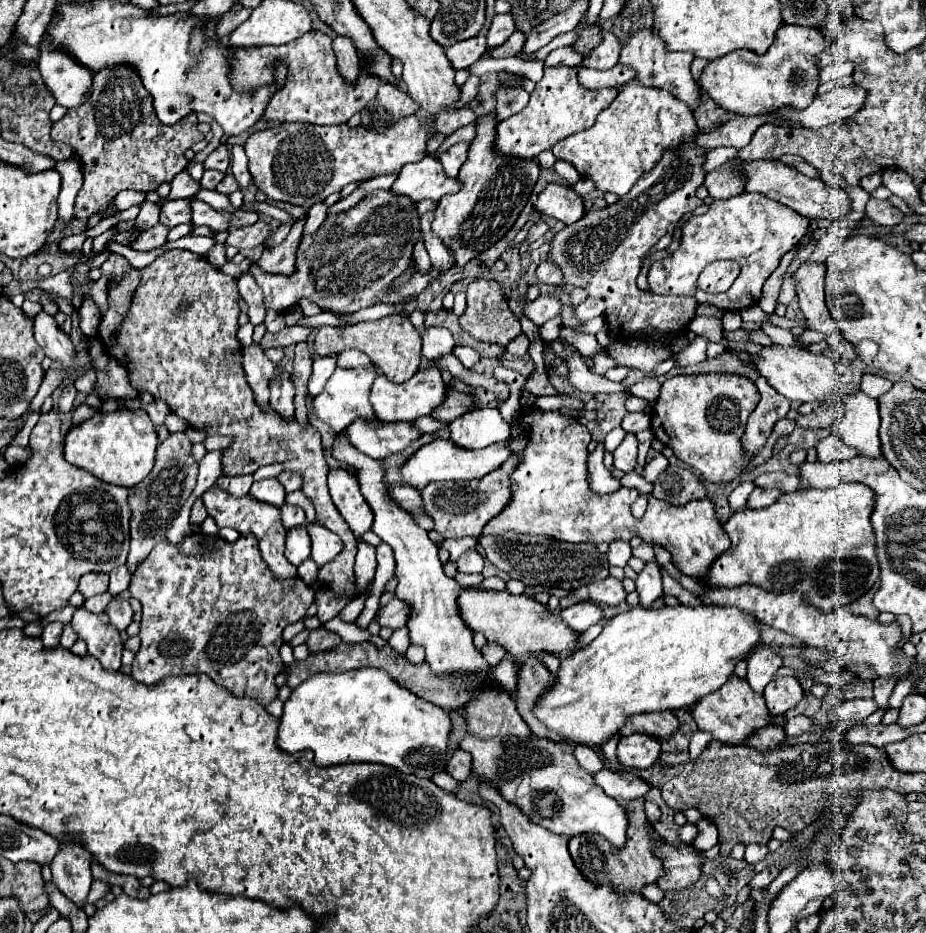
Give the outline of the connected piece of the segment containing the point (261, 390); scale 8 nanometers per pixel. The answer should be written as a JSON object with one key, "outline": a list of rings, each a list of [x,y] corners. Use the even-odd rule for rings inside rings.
{"outline":[[[253,343],[249,347],[243,347],[243,369],[247,373],[247,383],[255,393],[255,401],[261,409],[267,409],[269,405],[269,373],[275,373],[275,363],[271,363],[265,355],[263,349]]]}

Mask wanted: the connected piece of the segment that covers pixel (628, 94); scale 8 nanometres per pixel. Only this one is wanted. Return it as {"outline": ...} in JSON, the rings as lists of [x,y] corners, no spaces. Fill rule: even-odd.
{"outline":[[[629,81],[621,87],[617,99],[601,111],[601,115],[597,115],[597,123],[593,127],[579,131],[577,135],[569,135],[569,139],[563,139],[551,151],[557,159],[561,157],[571,161],[581,177],[595,183],[595,189],[613,191],[621,197],[643,173],[653,171],[665,151],[685,147],[705,153],[705,149],[695,143],[697,131],[693,111],[685,103],[673,99],[667,91]]]}

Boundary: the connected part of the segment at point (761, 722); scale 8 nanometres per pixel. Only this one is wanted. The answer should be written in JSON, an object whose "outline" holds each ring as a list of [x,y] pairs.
{"outline":[[[731,675],[729,681],[713,691],[713,695],[707,695],[705,699],[699,699],[695,705],[693,705],[693,711],[691,711],[691,717],[695,719],[697,727],[701,731],[707,731],[713,735],[713,739],[721,741],[721,743],[729,743],[729,745],[741,745],[745,743],[745,739],[771,723],[771,717],[769,717],[769,711],[765,707],[765,699],[761,693],[755,693],[749,683],[737,675]]]}

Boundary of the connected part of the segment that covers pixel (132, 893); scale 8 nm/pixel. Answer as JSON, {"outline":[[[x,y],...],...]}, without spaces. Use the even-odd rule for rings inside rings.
{"outline":[[[97,861],[91,863],[91,871],[93,871],[93,879],[101,879],[101,881],[105,881],[105,883],[119,885],[119,887],[125,891],[125,895],[129,895],[129,897],[135,897],[135,899],[145,899],[145,897],[149,897],[149,891],[139,883],[137,877],[111,873],[111,871],[107,871],[105,867],[101,867],[101,863],[97,863]]]}

